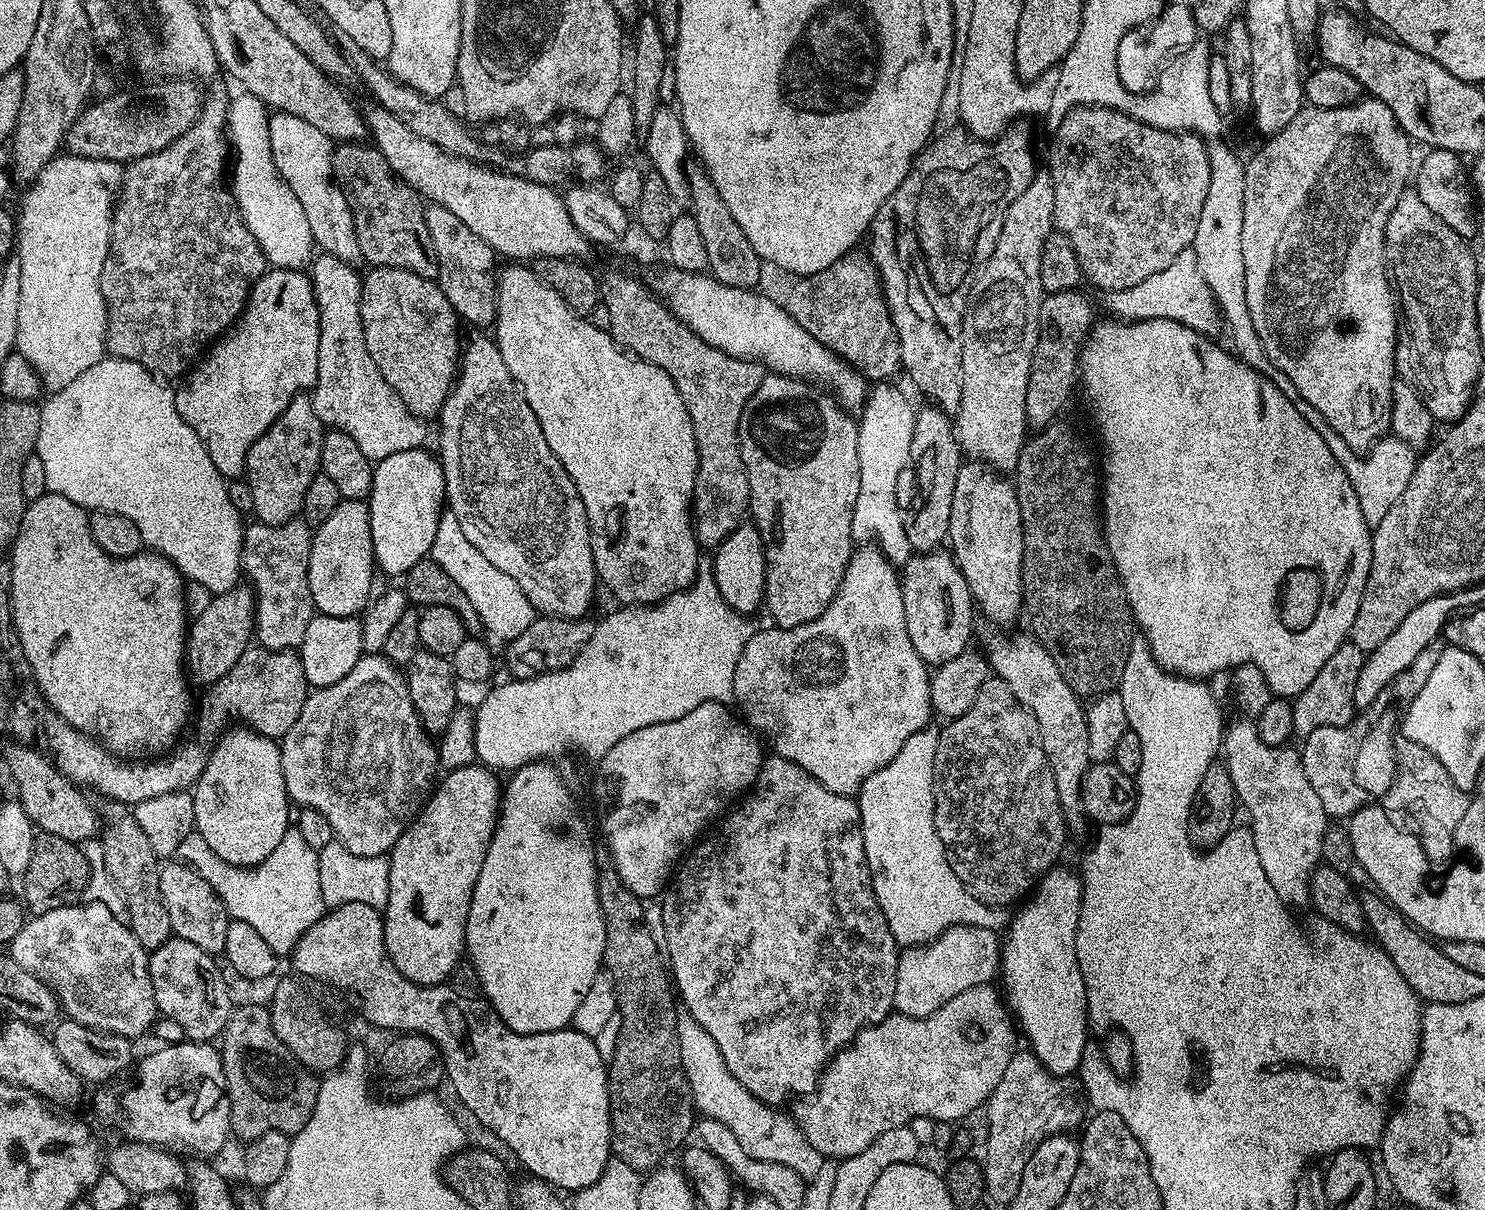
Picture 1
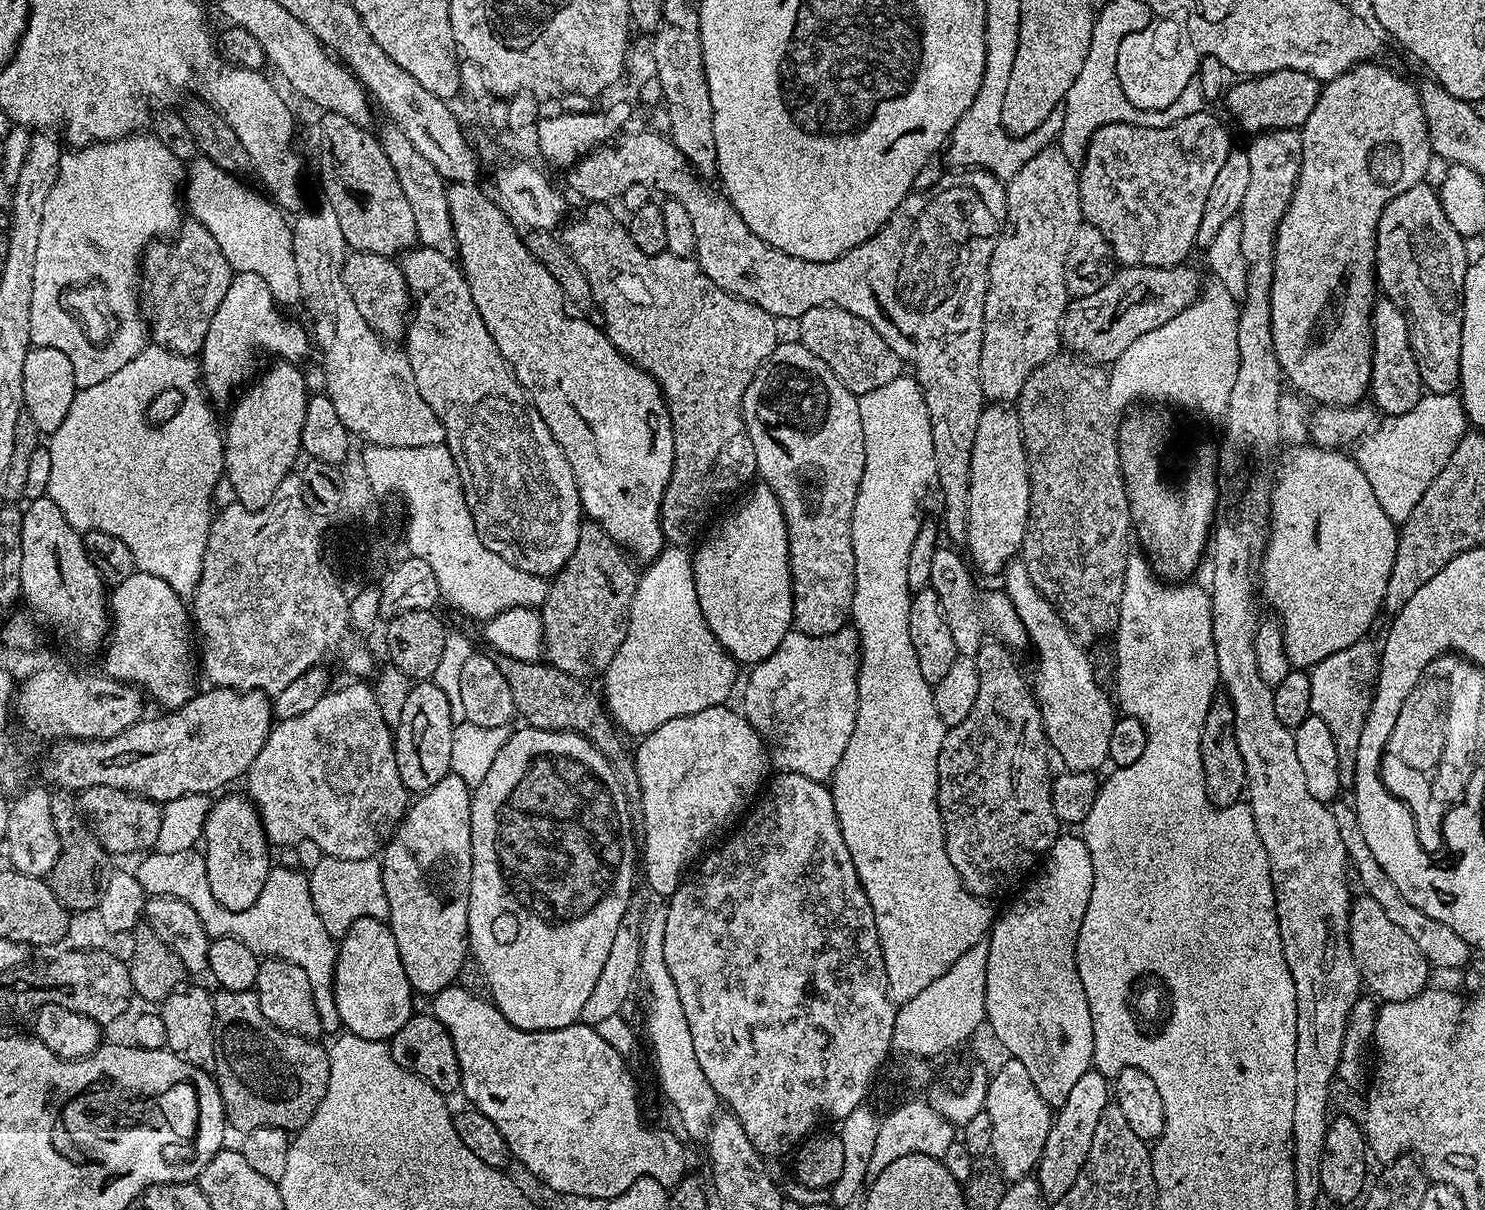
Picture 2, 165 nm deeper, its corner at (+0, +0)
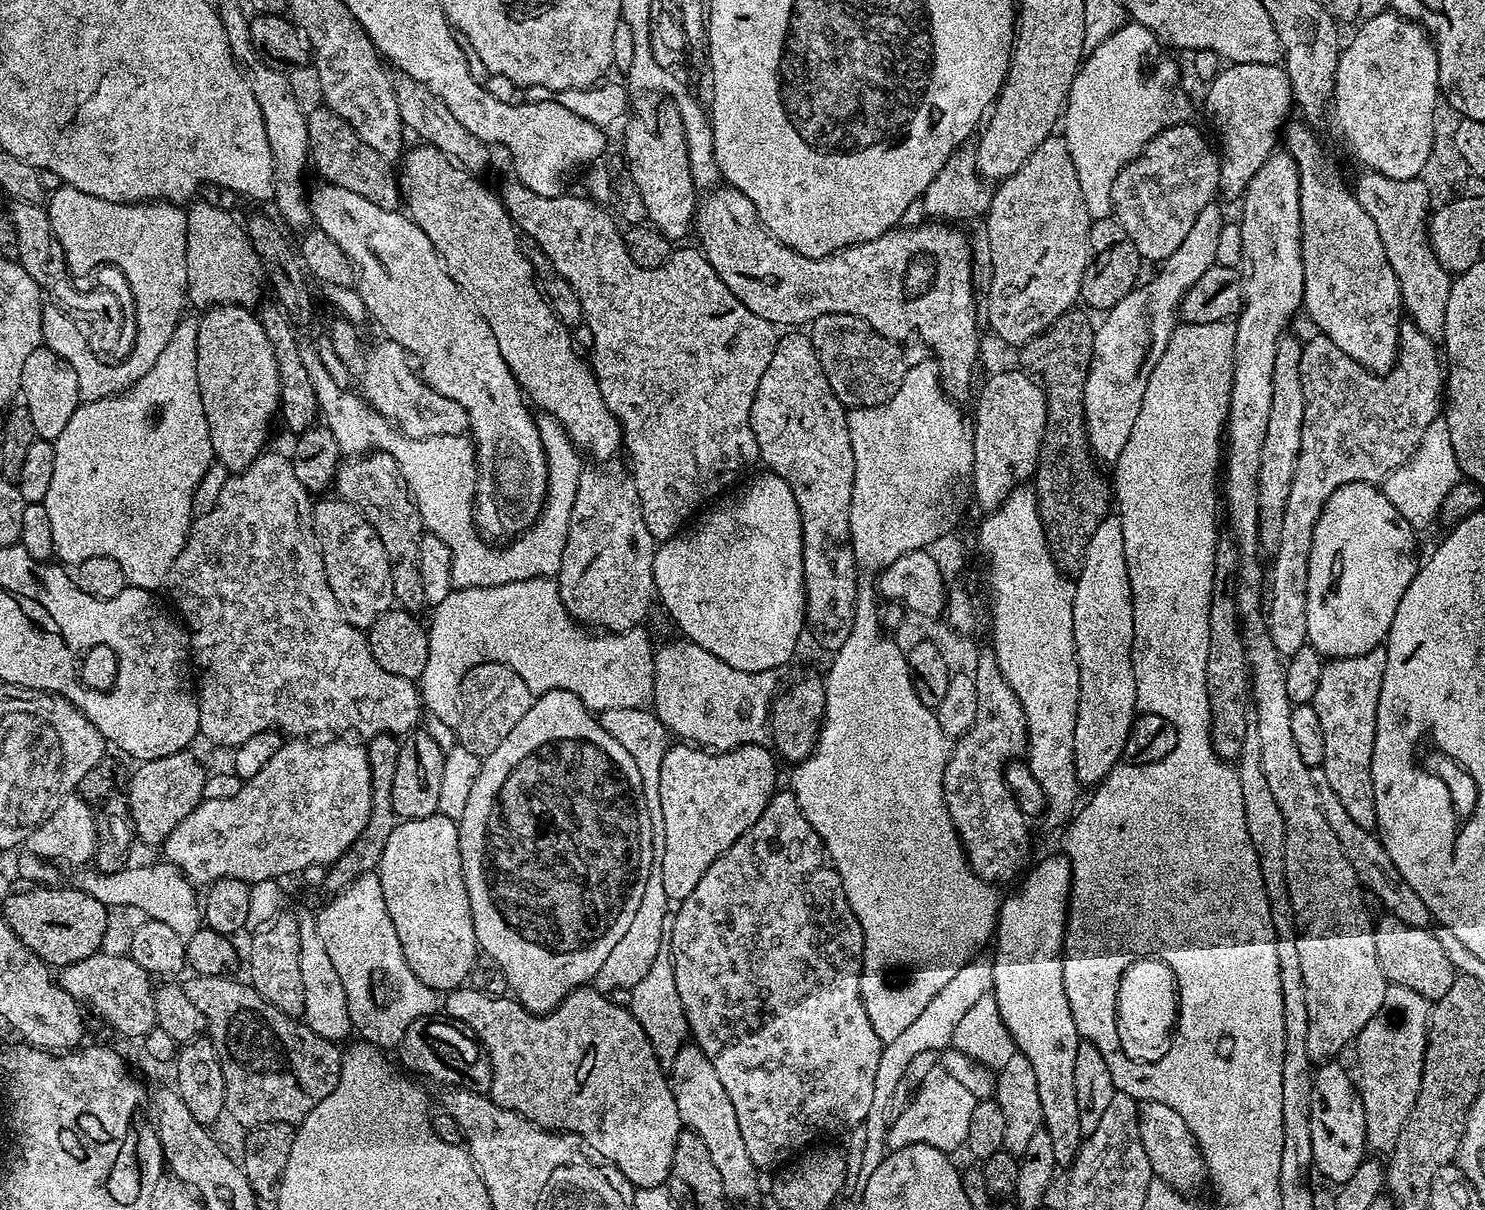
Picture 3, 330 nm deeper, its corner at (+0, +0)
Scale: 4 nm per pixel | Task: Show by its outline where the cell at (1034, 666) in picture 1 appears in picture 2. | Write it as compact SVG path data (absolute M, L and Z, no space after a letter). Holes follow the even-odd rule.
M942 546L936 550L930 568L929 582L936 582L932 589L938 594L939 605L948 610L943 612L943 617L946 618L957 653L975 657L987 638L1003 644L1010 650L1026 648L1029 645L1028 635L1008 594L997 590L997 592L984 592L980 596L970 578L971 569L968 570L965 565L967 566L967 563L962 556L960 558L954 551Z

